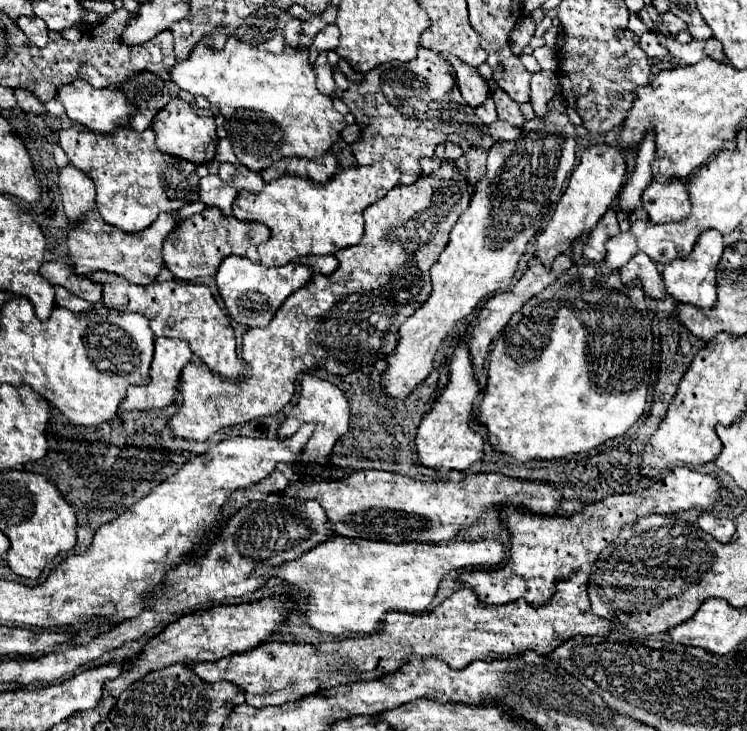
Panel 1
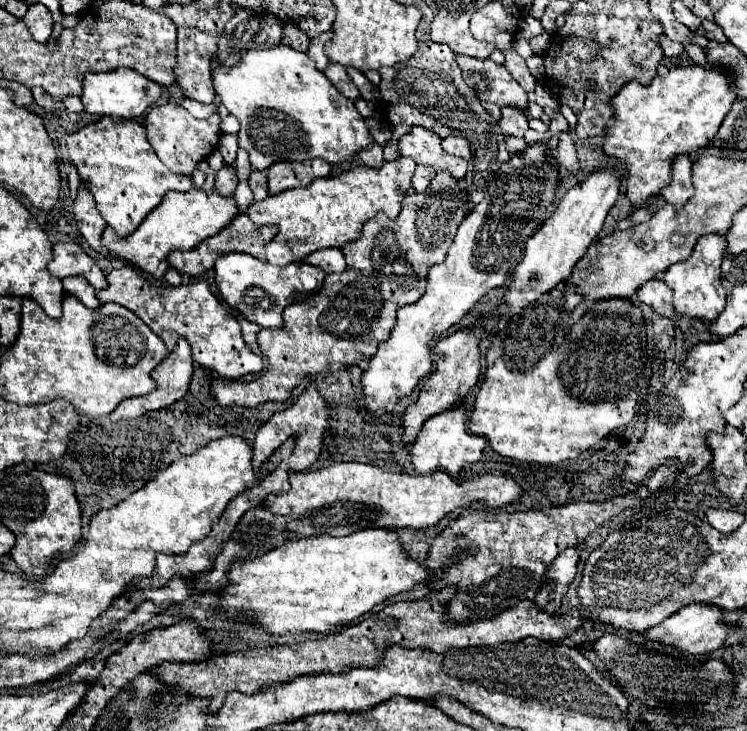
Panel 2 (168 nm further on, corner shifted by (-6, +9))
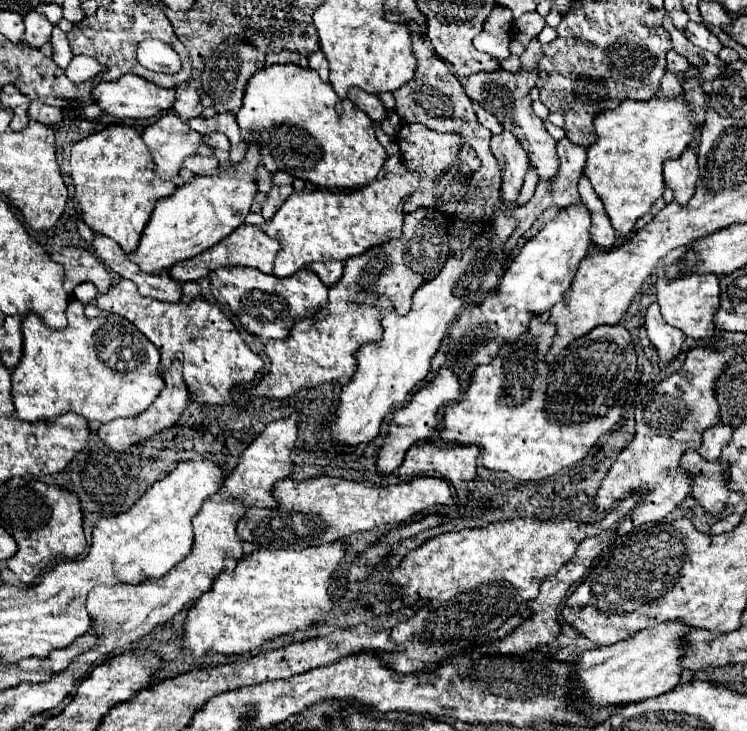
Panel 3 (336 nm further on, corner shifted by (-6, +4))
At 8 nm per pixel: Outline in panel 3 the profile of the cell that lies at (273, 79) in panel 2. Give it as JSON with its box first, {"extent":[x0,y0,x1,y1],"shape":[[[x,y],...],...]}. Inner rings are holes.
{"extent":[236,64,386,188],"shape":[[[270,64],[256,70],[256,74],[252,74],[246,84],[246,94],[236,118],[244,142],[248,142],[248,136],[256,136],[262,166],[268,172],[282,170],[296,178],[310,180],[320,188],[362,188],[376,180],[386,160],[386,150],[376,140],[372,120],[362,114],[348,98],[340,100],[338,94],[334,94],[332,86],[320,80],[316,70],[302,68],[298,64]]]}

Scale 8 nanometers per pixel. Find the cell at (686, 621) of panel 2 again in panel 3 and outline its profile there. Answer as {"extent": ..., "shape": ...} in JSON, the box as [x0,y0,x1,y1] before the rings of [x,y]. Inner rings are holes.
{"extent":[576,622,692,708],"shape":[[[662,622],[654,628],[636,632],[628,640],[584,652],[576,660],[576,670],[580,682],[588,690],[586,696],[598,708],[638,702],[670,692],[678,682],[682,682],[682,658],[686,656],[684,636],[690,630],[692,626],[686,626],[686,622]]]}

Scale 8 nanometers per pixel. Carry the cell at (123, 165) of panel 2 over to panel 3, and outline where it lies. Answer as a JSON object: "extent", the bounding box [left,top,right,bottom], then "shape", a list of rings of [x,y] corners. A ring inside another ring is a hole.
{"extent":[70,124,176,252],"shape":[[[124,124],[108,126],[102,132],[76,142],[72,146],[70,166],[84,222],[94,232],[118,242],[124,252],[136,250],[158,198],[170,196],[176,190],[176,184],[162,180],[154,170],[154,162],[142,136]]]}

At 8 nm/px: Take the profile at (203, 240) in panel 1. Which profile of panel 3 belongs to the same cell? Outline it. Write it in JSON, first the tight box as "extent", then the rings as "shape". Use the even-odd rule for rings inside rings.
{"extent":[170,224,280,282],"shape":[[[242,224],[238,226],[230,236],[226,236],[224,240],[220,240],[216,246],[208,248],[206,252],[190,258],[190,260],[184,260],[182,262],[182,268],[180,268],[180,262],[176,262],[172,268],[170,268],[170,276],[178,282],[196,282],[200,278],[206,278],[210,276],[214,270],[218,268],[224,268],[224,266],[252,266],[252,268],[258,268],[260,272],[266,272],[266,274],[272,274],[272,266],[274,266],[274,256],[280,248],[280,242],[276,238],[270,238],[266,236],[258,226],[250,226],[250,224]]]}

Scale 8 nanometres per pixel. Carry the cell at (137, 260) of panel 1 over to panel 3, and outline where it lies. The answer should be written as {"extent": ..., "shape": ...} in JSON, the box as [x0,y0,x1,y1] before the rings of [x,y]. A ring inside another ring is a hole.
{"extent":[128,142,260,274],"shape":[[[250,142],[246,158],[240,166],[220,168],[212,176],[200,176],[194,182],[180,186],[172,196],[160,198],[152,212],[150,222],[146,224],[138,248],[128,254],[128,258],[140,266],[142,272],[160,274],[166,268],[172,268],[180,260],[194,258],[196,254],[218,244],[222,238],[232,234],[250,212],[254,194],[256,194],[256,166],[260,164],[260,154],[256,142]]]}

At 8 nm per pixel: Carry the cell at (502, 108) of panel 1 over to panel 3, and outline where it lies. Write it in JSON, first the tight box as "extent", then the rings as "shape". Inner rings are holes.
{"extent":[490,130,530,202],"shape":[[[508,130],[492,136],[490,150],[498,158],[502,168],[502,198],[512,202],[518,198],[518,192],[524,182],[524,174],[530,168],[530,160],[526,158],[522,146],[518,146],[514,134],[510,134]]]}

